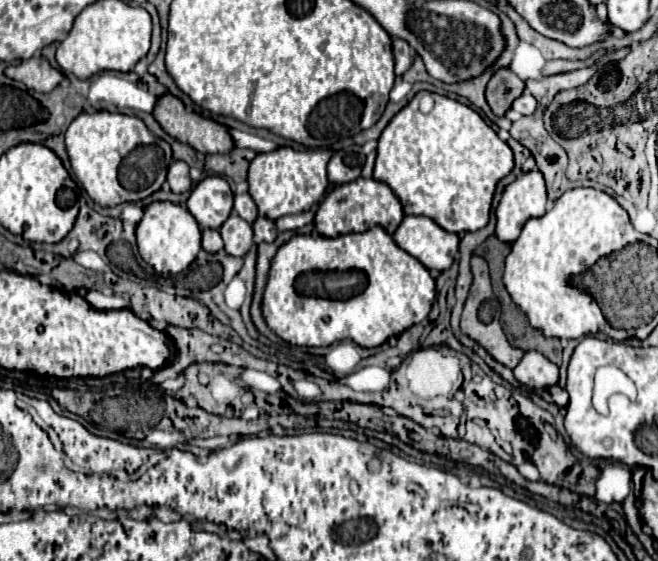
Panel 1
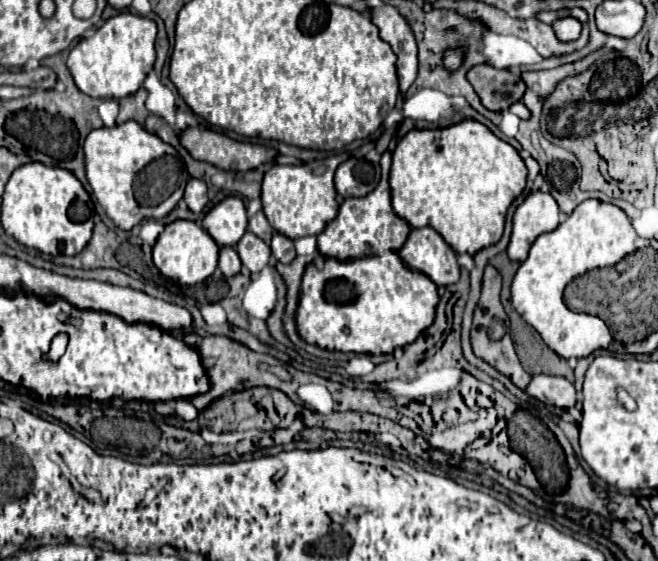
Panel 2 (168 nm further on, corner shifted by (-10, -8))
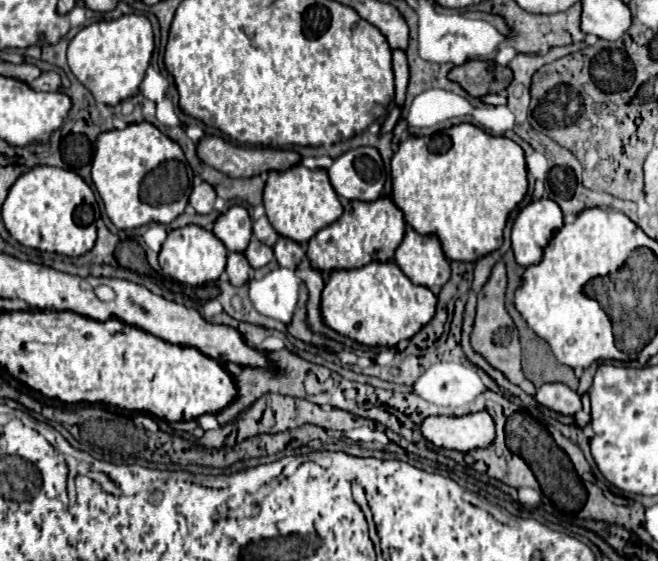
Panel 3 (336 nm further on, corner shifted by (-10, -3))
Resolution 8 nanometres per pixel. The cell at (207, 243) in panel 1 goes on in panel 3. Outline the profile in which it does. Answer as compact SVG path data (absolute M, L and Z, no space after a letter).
M228 253L226 273L228 273L230 283L232 283L234 287L240 287L240 285L248 283L248 279L250 279L248 259L246 259L242 253Z

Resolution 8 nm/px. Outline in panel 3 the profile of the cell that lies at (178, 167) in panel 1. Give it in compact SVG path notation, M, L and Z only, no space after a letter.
M200 183L192 189L190 195L190 205L196 209L196 213L200 215L208 215L214 209L214 201L216 201L216 191L212 189L212 185L208 183Z

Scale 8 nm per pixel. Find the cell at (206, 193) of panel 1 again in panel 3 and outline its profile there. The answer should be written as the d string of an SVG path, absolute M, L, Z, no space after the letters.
M240 205L228 209L214 223L214 235L226 245L230 253L244 253L248 241L252 239L252 219L248 211Z

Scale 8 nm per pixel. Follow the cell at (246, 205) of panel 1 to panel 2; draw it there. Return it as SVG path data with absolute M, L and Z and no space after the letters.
M258 212L258 214L254 214L250 220L248 220L248 230L250 232L254 232L258 238L262 238L266 244L270 242L270 238L272 238L272 226L268 224L268 220L266 220L266 216L264 216L264 212Z

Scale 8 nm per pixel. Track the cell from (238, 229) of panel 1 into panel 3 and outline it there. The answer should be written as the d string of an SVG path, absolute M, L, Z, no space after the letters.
M252 237L252 241L250 241L248 249L244 251L244 255L246 255L246 259L250 261L250 265L254 269L260 269L260 267L268 265L274 259L274 251L268 245L256 241L256 237Z

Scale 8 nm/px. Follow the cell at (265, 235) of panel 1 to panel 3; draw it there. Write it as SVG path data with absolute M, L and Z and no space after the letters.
M286 237L278 239L278 243L274 245L274 253L276 253L278 265L286 267L286 269L292 269L292 271L298 269L298 265L302 263L302 259L306 255L304 249L298 243L294 243L294 241L286 239Z

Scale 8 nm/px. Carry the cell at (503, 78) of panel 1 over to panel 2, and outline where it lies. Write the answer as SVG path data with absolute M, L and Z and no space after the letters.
M480 64L468 72L468 80L478 92L482 104L492 112L508 110L518 102L524 92L524 80L510 70L498 70L488 64Z

